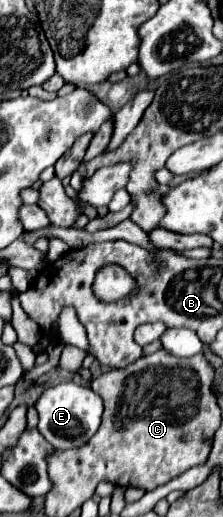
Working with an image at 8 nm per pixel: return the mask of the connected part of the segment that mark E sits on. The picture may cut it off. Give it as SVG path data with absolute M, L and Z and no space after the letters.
M66 381L56 387L46 389L36 401L36 409L40 413L38 427L44 439L56 449L74 449L88 443L90 437L98 431L104 405L102 405L100 395L96 395L90 387L78 385L74 381Z

